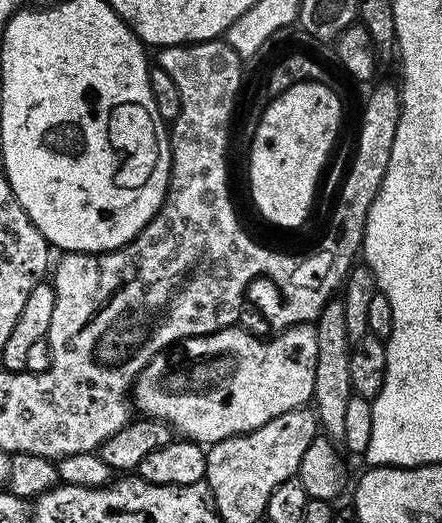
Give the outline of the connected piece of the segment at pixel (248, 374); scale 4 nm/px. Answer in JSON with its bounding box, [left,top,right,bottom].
[131,324,315,446]

